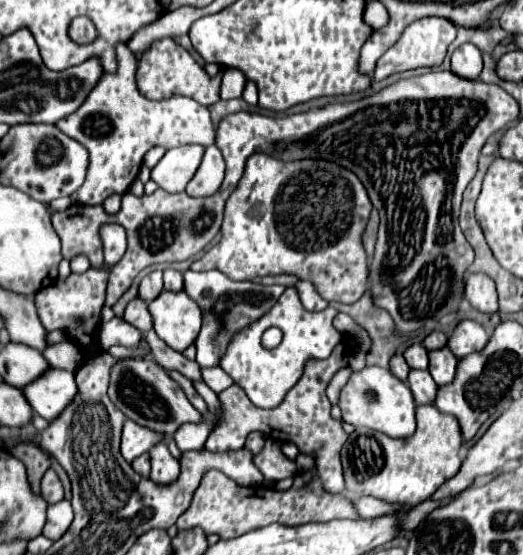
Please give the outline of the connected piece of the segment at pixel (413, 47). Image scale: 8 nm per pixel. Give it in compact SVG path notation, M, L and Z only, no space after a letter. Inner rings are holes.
M431 16L431 18L421 18L413 24L409 24L403 30L401 38L379 58L379 62L375 66L375 72L373 72L375 80L381 82L391 74L405 72L405 70L415 70L415 68L421 68L421 66L439 66L443 62L443 58L447 56L449 42L453 42L455 36L457 36L457 26L447 18Z

